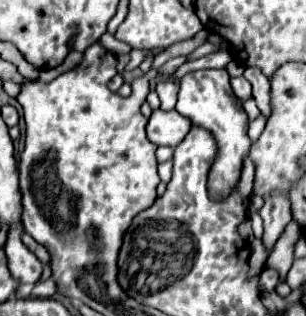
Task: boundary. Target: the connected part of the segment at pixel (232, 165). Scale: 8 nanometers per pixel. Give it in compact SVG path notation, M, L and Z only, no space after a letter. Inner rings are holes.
M202 69L202 71L192 71L184 75L180 79L176 111L188 117L192 123L214 133L220 151L218 151L218 159L210 169L210 195L214 199L220 199L222 195L232 191L234 183L238 183L242 159L248 155L252 145L246 135L248 117L242 109L242 103L238 101L238 97L234 97L230 89L230 77L226 69Z

